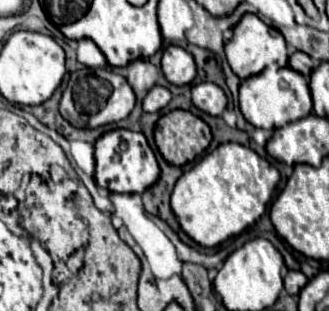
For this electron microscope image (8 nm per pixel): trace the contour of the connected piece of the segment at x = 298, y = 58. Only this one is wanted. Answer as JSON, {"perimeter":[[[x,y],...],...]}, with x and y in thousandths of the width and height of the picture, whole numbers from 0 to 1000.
{"perimeter":[[[897,167],[897,174],[884,174],[884,186],[878,186],[878,212],[884,212],[897,232],[921,238],[927,257],[939,257],[945,225],[951,225],[951,199],[945,199],[945,186],[939,186],[933,174],[921,174],[921,167]]]}

